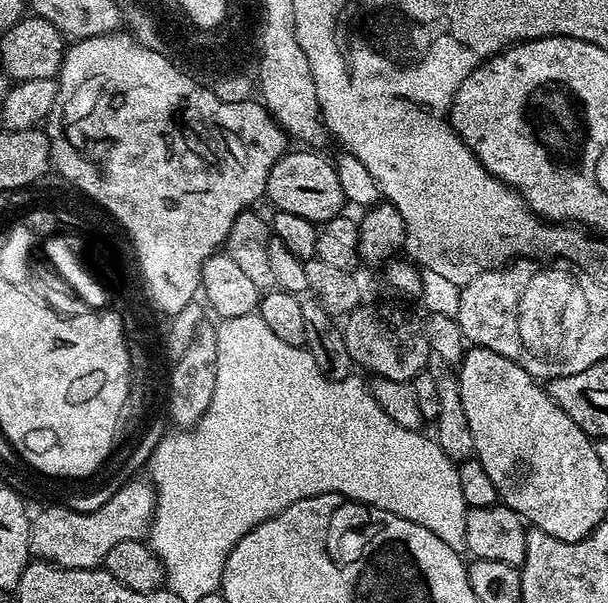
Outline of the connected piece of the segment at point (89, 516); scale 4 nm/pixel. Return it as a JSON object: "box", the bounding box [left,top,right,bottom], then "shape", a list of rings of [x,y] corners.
{"box":[30,477,157,568],"shape":[[[138,477],[122,484],[119,491],[106,504],[94,511],[73,511],[72,508],[63,505],[46,507],[39,515],[35,514],[31,518],[30,554],[58,567],[101,568],[112,545],[149,536],[157,500],[153,486],[145,478]]]}

